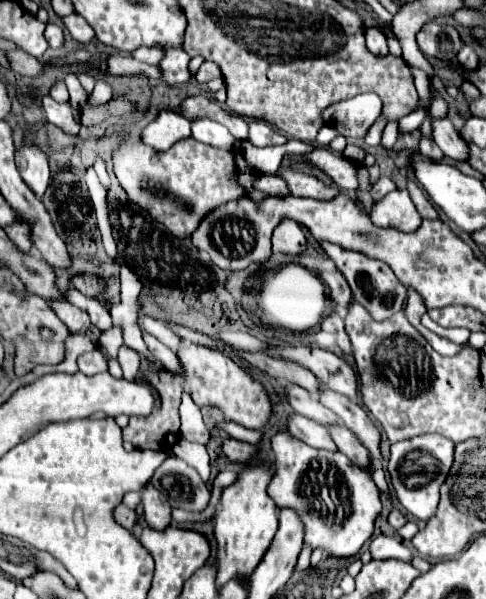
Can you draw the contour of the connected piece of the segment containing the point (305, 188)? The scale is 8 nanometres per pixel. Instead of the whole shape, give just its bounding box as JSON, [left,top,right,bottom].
[279,164,339,198]

